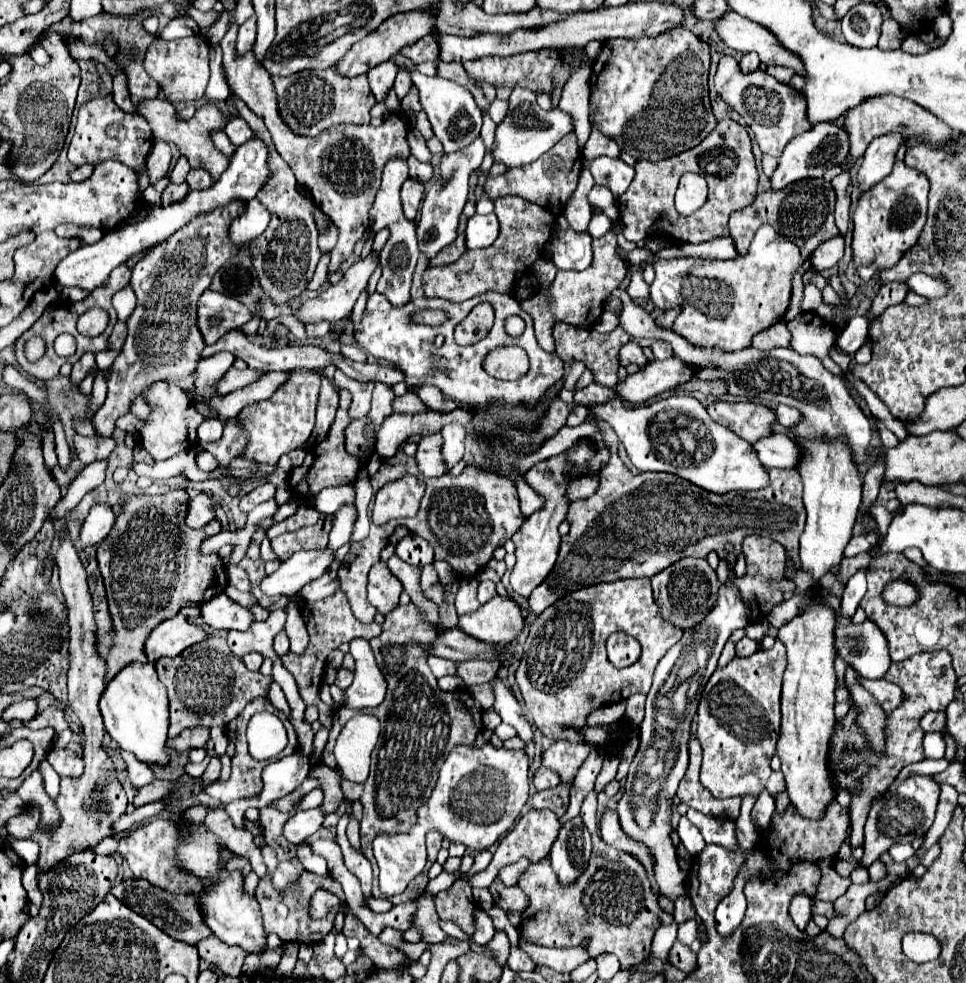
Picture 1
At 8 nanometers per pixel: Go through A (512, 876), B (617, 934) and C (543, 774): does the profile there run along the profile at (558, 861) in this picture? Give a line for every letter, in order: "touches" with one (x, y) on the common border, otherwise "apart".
A: apart
B: touches (580, 876)
C: apart

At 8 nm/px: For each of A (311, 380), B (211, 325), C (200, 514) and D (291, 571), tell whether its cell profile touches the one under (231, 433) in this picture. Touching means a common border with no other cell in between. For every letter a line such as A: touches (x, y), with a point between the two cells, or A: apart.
A: touches (243, 434)
B: apart
C: apart
D: apart

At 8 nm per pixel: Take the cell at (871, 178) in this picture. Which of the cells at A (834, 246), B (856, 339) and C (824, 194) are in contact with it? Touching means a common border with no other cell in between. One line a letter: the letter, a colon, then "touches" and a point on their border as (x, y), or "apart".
A: apart
B: apart
C: apart

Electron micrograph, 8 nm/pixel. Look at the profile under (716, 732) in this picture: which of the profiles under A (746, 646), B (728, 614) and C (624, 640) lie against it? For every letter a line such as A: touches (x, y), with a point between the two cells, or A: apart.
A: touches (749, 655)
B: touches (709, 677)
C: apart

